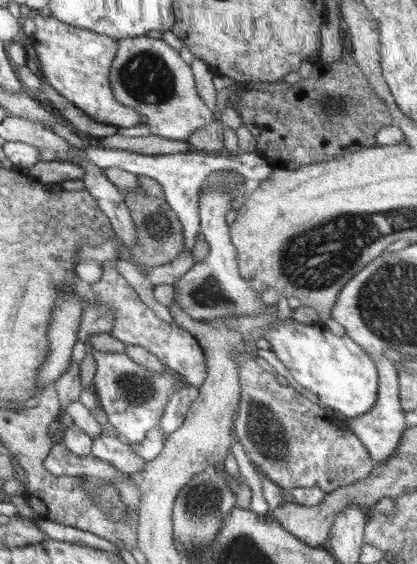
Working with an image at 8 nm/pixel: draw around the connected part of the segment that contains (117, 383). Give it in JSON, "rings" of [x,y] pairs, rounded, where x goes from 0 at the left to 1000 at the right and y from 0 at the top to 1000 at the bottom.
{"rings":[[[225,617],[218,624],[233,644],[228,697],[261,750],[278,761],[285,780],[333,789],[355,771],[353,764],[381,750],[403,725],[400,711],[415,697],[415,656],[396,651],[391,661],[367,661],[300,626],[261,626]]]}

